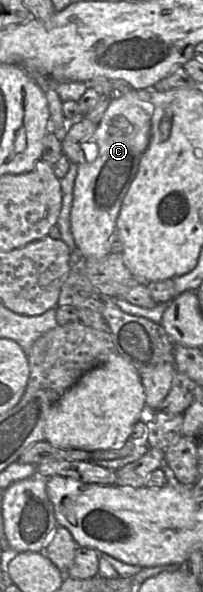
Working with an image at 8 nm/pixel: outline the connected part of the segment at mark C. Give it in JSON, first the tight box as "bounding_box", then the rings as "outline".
{"bounding_box":[70,90,153,258],"outline":[[[130,90],[122,96],[111,100],[101,121],[97,124],[91,141],[97,144],[98,155],[93,162],[85,161],[78,165],[70,213],[71,232],[76,247],[84,258],[102,258],[110,253],[112,236],[116,232],[116,220],[123,199],[138,171],[140,160],[150,144],[152,113],[153,105],[139,99],[136,90]]]}

